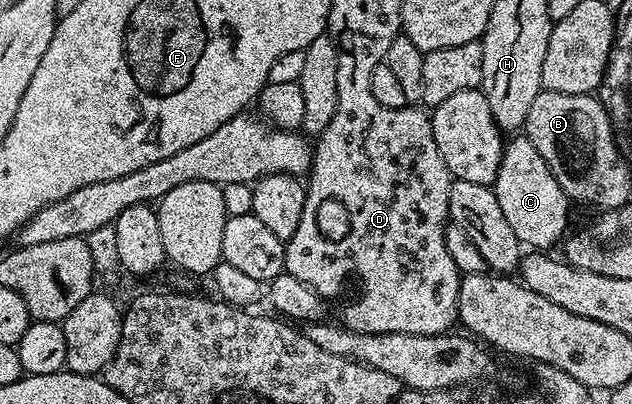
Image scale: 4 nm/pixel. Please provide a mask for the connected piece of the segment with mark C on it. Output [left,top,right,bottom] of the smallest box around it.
[491,135,571,251]

